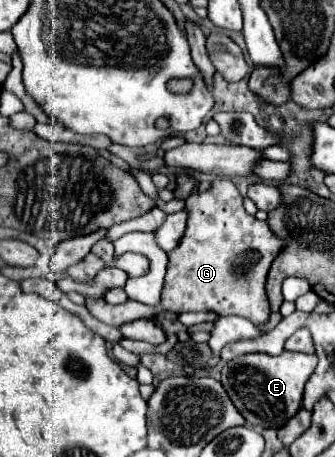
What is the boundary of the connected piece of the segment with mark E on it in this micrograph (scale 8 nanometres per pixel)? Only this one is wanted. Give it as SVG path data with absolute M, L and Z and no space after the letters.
M283 351L277 357L263 353L243 355L223 365L221 383L247 425L281 429L301 409L305 383L309 381L317 363L318 357L315 353Z

